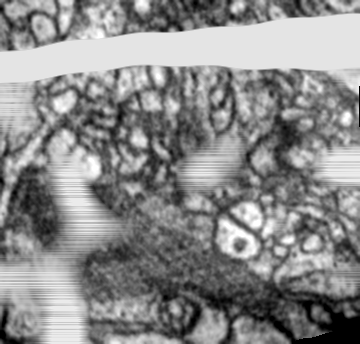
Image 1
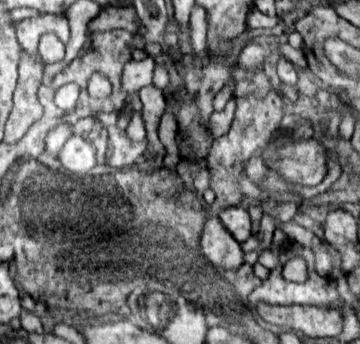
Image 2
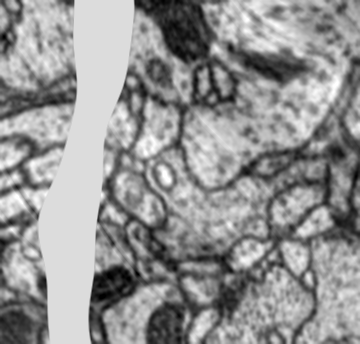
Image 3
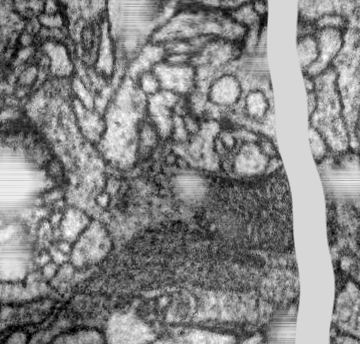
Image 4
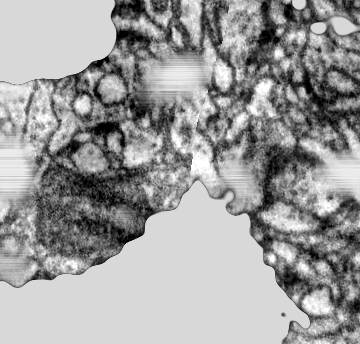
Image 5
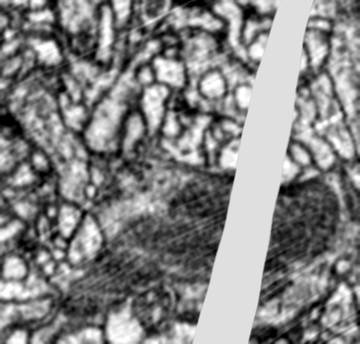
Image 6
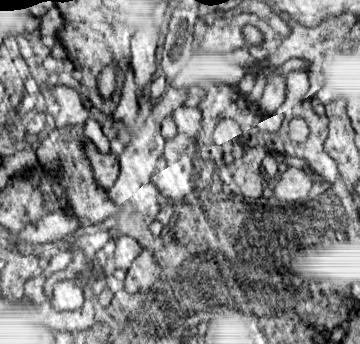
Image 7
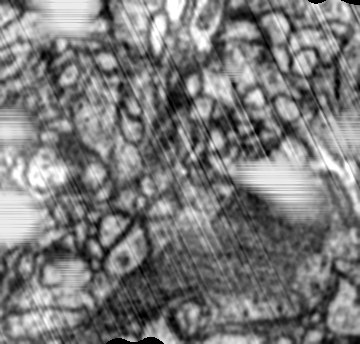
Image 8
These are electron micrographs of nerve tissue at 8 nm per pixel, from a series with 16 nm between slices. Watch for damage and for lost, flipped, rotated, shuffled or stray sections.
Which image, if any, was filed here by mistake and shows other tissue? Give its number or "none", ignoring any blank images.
3

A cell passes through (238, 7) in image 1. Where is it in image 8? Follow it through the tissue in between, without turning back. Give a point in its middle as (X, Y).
(106, 61)

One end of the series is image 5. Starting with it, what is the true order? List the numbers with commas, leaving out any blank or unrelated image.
5, 7, 4, 6, 2, 8, 1

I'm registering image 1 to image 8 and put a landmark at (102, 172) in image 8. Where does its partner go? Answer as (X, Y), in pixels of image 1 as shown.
(254, 159)

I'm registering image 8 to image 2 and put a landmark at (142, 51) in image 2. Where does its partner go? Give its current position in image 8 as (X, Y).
(212, 61)

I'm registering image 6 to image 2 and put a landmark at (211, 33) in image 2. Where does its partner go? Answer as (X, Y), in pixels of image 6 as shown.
(93, 28)

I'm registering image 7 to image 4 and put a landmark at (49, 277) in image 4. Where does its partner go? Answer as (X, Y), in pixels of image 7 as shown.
(104, 305)

